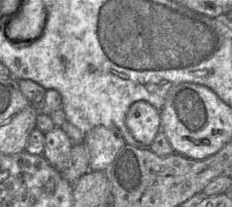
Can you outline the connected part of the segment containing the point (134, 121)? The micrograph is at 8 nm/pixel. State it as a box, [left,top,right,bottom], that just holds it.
[126,100,161,149]

